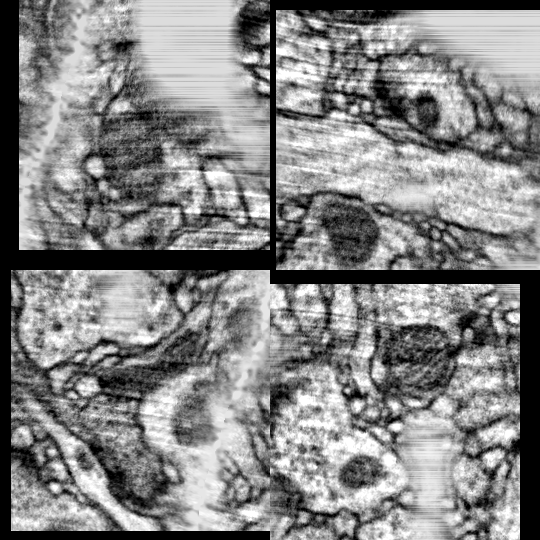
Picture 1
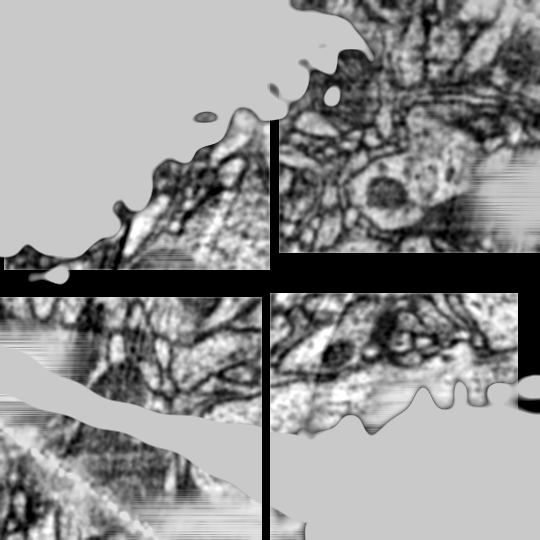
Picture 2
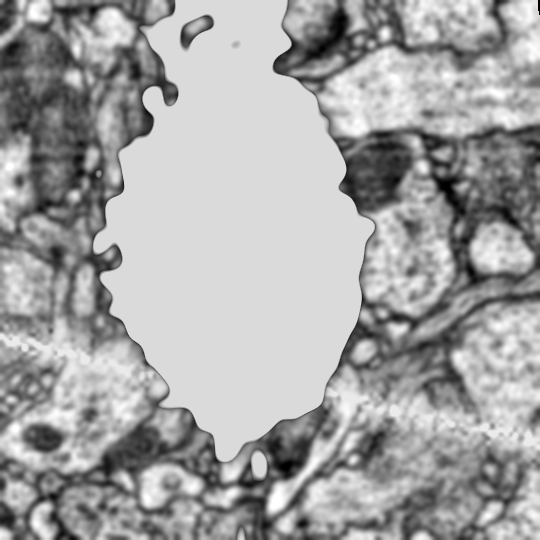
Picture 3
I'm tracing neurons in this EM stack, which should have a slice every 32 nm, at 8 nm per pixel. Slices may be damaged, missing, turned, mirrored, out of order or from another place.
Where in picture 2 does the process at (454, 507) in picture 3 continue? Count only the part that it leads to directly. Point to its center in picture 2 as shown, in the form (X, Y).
(239, 248)

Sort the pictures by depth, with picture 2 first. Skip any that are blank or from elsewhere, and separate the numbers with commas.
2, 1, 3

